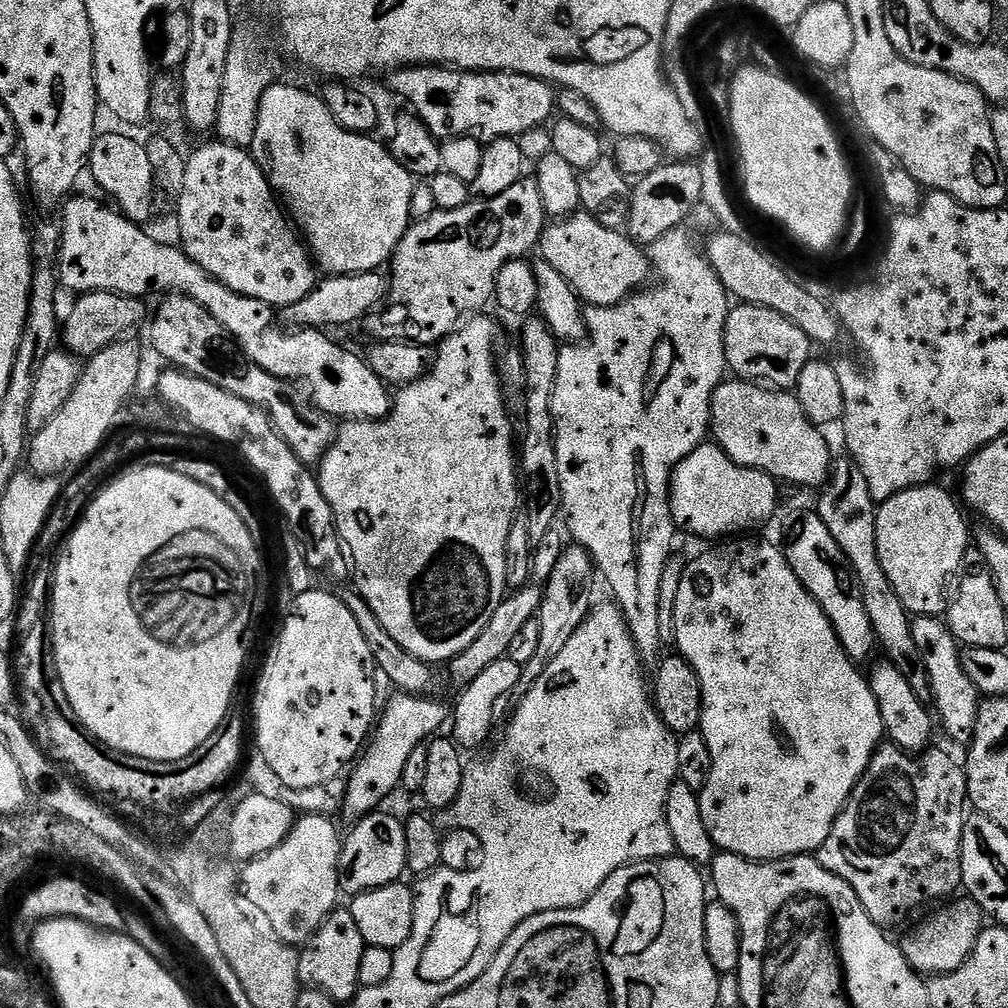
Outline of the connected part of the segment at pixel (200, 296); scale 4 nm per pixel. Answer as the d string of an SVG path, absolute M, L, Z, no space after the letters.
M79 194L73 195L63 205L64 224L60 228L60 247L58 249L58 280L72 291L72 294L85 292L117 292L120 296L135 296L148 298L151 292L159 294L179 294L189 296L198 306L202 306L210 314L210 318L218 321L240 346L240 351L247 359L253 360L262 370L278 380L291 382L293 385L305 384L308 387L307 399L329 418L344 416L348 422L371 422L383 420L392 411L393 393L374 370L370 370L367 359L331 340L329 333L314 328L302 328L283 332L280 328L272 328L276 324L277 313L271 304L258 298L250 298L230 290L222 282L202 270L200 264L195 264L184 252L183 247L175 243L163 244L152 236L144 233L145 229L134 221L126 219L119 211L111 207L103 208L96 200L87 200Z

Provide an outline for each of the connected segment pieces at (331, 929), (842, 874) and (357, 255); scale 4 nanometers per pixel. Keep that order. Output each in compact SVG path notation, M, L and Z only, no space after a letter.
M338 906L324 919L311 941L303 945L298 962L301 985L324 992L337 1002L353 1000L358 991L358 965L362 962L365 947L362 930L358 930L354 914L347 907Z
M891 742L881 743L876 753L870 758L870 766L866 766L862 778L854 786L854 790L850 794L846 806L838 814L838 818L830 830L830 838L826 838L826 842L822 842L820 851L815 853L814 856L814 859L816 859L822 867L826 870L830 870L830 874L842 878L852 887L854 894L858 894L858 898L862 902L866 914L870 914L870 918L874 923L885 930L893 930L892 928L902 927L911 916L917 915L916 917L919 917L921 914L927 913L933 906L955 897L962 888L962 830L964 829L966 819L966 811L964 812L964 808L967 809L969 807L968 774L962 767L961 761L959 764L950 753L943 752L942 749L936 747L937 746L929 747L923 755L917 758L915 755L904 752Z
M269 83L268 89L260 94L258 122L256 123L252 147L250 149L253 158L256 160L256 165L263 170L264 177L268 180L268 185L272 187L273 192L282 201L291 223L306 237L307 247L310 249L315 263L321 269L324 267L323 271L325 273L334 276L349 276L350 274L358 274L359 272L375 272L383 269L383 264L385 267L391 261L392 256L396 253L398 242L402 242L406 230L413 223L410 214L410 202L411 196L415 192L417 181L395 160L384 144L380 145L378 141L372 140L376 138L368 134L351 132L342 126L338 126L338 122L334 122L334 114L330 114L326 102L317 93L315 96L314 93L307 92L304 88L295 88L292 84L276 83Z

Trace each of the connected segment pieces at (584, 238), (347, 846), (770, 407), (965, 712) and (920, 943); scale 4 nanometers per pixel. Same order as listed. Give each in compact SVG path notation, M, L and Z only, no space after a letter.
M583 210L553 219L540 236L538 252L543 260L554 266L554 270L558 270L558 274L562 274L562 278L566 278L566 282L570 282L581 301L593 308L620 304L633 292L643 289L650 280L645 249L634 243L631 236L602 226L602 222Z
M377 810L355 821L353 830L342 844L340 854L340 886L345 893L359 894L371 888L381 888L395 884L405 875L408 867L406 854L406 834L404 825L398 819L387 816L384 810Z
M739 378L725 379L719 384L712 395L712 423L710 436L720 449L732 459L735 464L747 468L760 468L767 476L777 482L785 480L788 484L797 484L797 489L819 489L828 480L832 470L834 455L828 449L828 440L821 429L811 424L802 410L800 401L788 390L773 390Z
M935 616L915 617L912 622L912 633L914 646L918 646L918 654L922 654L922 662L926 666L928 685L932 688L930 700L939 723L940 720L944 723L950 739L957 740L961 746L971 744L972 727L976 725L982 697L974 682L970 682L969 675L964 672L961 645L952 636L947 623Z
M967 898L953 899L937 907L931 915L924 919L921 919L919 921L921 924L905 940L902 940L902 947L910 966L929 977L943 976L946 972L958 970L958 966L962 966L962 962L966 962L966 958L974 950L981 932L986 927L983 910L974 901Z

